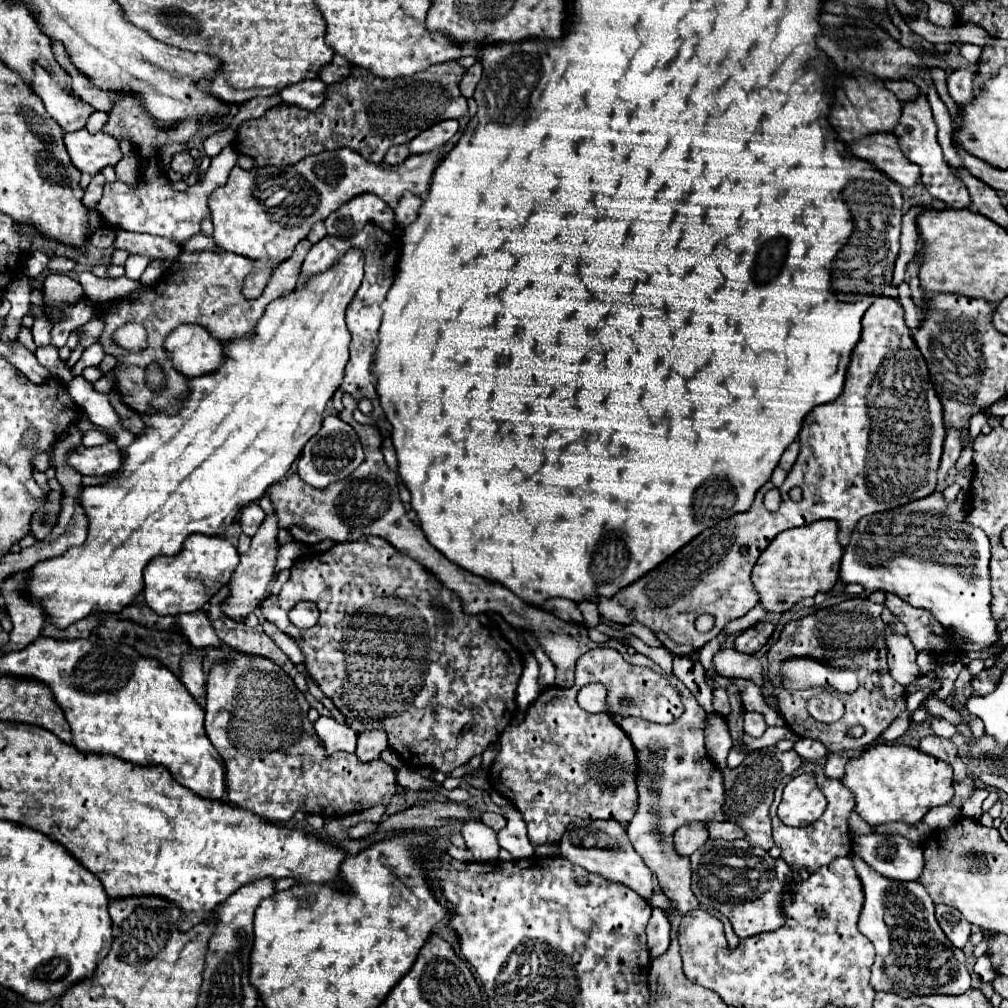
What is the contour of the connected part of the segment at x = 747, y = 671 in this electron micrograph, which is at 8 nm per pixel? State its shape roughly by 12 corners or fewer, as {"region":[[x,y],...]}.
{"region":[[734,648],[714,656],[714,668],[724,678],[748,678],[762,688],[770,708],[772,692],[764,688],[762,664],[756,656]]}

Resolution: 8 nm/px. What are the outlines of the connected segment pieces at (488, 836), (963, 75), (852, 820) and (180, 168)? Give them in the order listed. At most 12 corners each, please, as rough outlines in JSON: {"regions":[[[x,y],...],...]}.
{"regions":[[[468,820],[462,836],[476,862],[498,858],[496,832]],[[972,68],[948,76],[948,94],[958,106],[974,100]],[[856,812],[850,814],[848,824],[852,836],[876,832]],[[188,152],[174,154],[172,170],[190,174],[196,160]]]}

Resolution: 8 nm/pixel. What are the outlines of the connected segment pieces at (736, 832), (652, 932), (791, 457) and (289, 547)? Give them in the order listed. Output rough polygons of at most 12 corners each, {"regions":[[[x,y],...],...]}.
{"regions":[[[734,822],[708,824],[710,838],[742,838]],[[654,908],[646,928],[652,956],[660,956],[670,944],[670,918]],[[794,442],[780,458],[786,472],[798,458],[798,442]],[[288,542],[280,548],[276,574],[290,568],[304,554],[304,544]]]}

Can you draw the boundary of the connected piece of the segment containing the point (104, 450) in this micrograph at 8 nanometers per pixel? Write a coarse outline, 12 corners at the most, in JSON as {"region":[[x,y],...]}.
{"region":[[110,440],[80,446],[68,464],[86,476],[112,474],[122,454]]}

